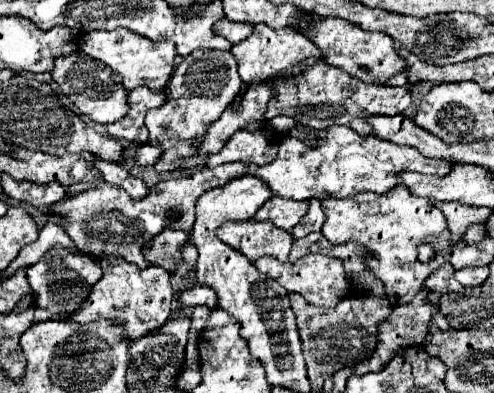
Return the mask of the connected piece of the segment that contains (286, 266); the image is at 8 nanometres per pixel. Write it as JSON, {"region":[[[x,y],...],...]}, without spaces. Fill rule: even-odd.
{"region":[[[264,255],[258,261],[254,261],[254,265],[260,273],[266,273],[272,279],[276,279],[290,293],[300,293],[304,299],[308,299],[308,303],[318,305],[318,307],[334,307],[334,305],[338,305],[338,301],[342,301],[346,297],[354,297],[354,293],[356,293],[352,283],[346,277],[342,261],[334,259],[334,257],[308,255],[308,259],[298,259],[296,263],[290,263],[290,261],[278,263],[278,259]]]}

